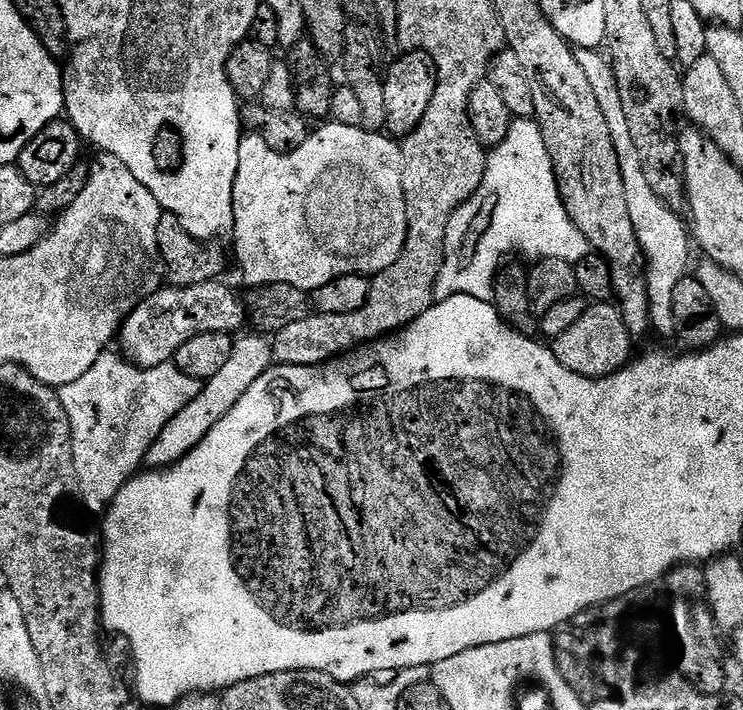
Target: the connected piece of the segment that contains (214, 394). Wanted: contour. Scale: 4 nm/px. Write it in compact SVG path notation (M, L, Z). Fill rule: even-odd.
M260 334L244 335L237 335L233 339L226 366L222 366L222 370L218 370L214 378L203 381L198 398L178 410L178 414L174 414L170 422L166 422L162 434L158 434L148 451L146 464L149 469L159 470L178 464L183 456L190 455L194 446L198 446L198 442L202 442L202 438L210 434L214 425L222 422L222 418L226 418L226 414L234 410L238 398L242 398L242 394L246 394L246 390L250 390L250 386L254 386L254 382L258 382L258 378L262 378L262 374L273 367L271 343Z

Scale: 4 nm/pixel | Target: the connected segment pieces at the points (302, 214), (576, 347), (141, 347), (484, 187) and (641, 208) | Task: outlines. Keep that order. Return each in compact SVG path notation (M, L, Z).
M324 122L311 133L308 141L293 152L276 152L260 136L245 135L238 150L238 174L234 178L234 226L231 235L236 236L236 260L240 263L240 272L248 286L266 284L285 284L298 286L304 292L315 293L316 289L334 282L334 278L343 276L373 277L377 272L394 266L398 254L402 254L408 237L406 222L406 202L404 201L404 153L401 145L391 135L384 132L370 132L367 128L342 126L335 122Z
M592 306L585 316L578 318L578 322L570 326L570 330L566 330L566 334L551 341L550 347L555 352L558 362L562 362L562 366L566 366L574 374L603 378L613 376L629 363L633 355L632 340L633 333L626 330L619 307Z
M216 280L206 281L205 284L191 285L189 288L173 286L161 287L160 291L153 296L147 296L139 306L132 311L120 326L118 344L121 344L123 355L128 363L135 364L137 368L153 368L169 363L175 357L176 351L182 346L182 342L190 342L203 332L226 332L236 334L241 331L240 327L246 324L246 304L227 288L223 282Z
M513 119L510 134L506 134L499 146L491 149L479 190L450 218L450 226L446 226L444 265L438 274L435 299L442 301L451 296L469 296L491 301L496 294L496 278L505 263L504 256L511 252L536 256L532 258L540 260L561 260L573 266L590 252L588 239L582 234L582 230L578 230L578 226L574 226L570 214L566 214L566 206L556 184L552 159L535 119Z
M576 48L575 54L578 66L586 70L586 79L594 89L594 98L598 98L598 106L602 106L606 126L610 126L610 138L614 138L614 150L618 154L618 166L622 170L622 186L626 186L626 207L630 209L630 222L634 222L634 234L646 261L652 328L660 336L675 337L674 290L678 287L678 282L682 282L682 278L690 272L689 225L680 221L681 213L677 209L671 208L665 200L658 198L658 194L654 194L654 189L642 170L642 158L638 158L634 138L630 135L630 125L626 123L626 110L622 107L622 93L618 90L618 78L612 69L612 61L603 51L595 48Z

